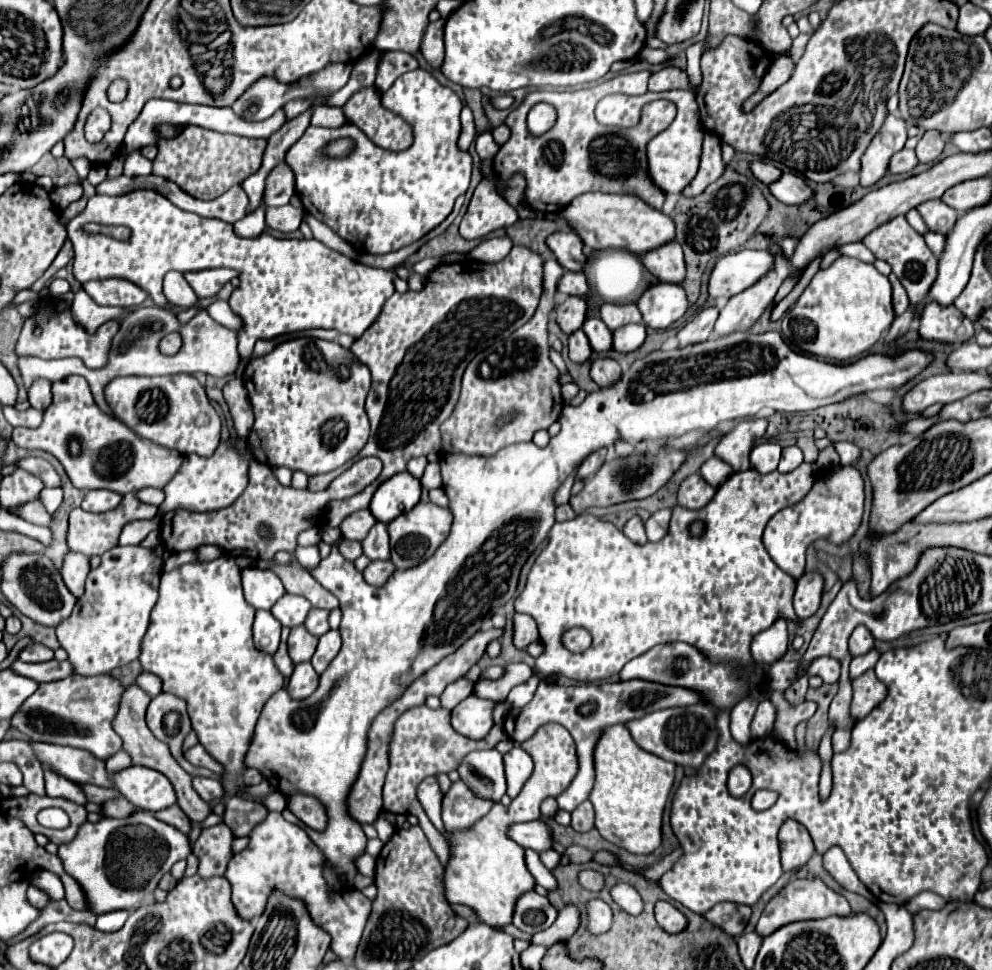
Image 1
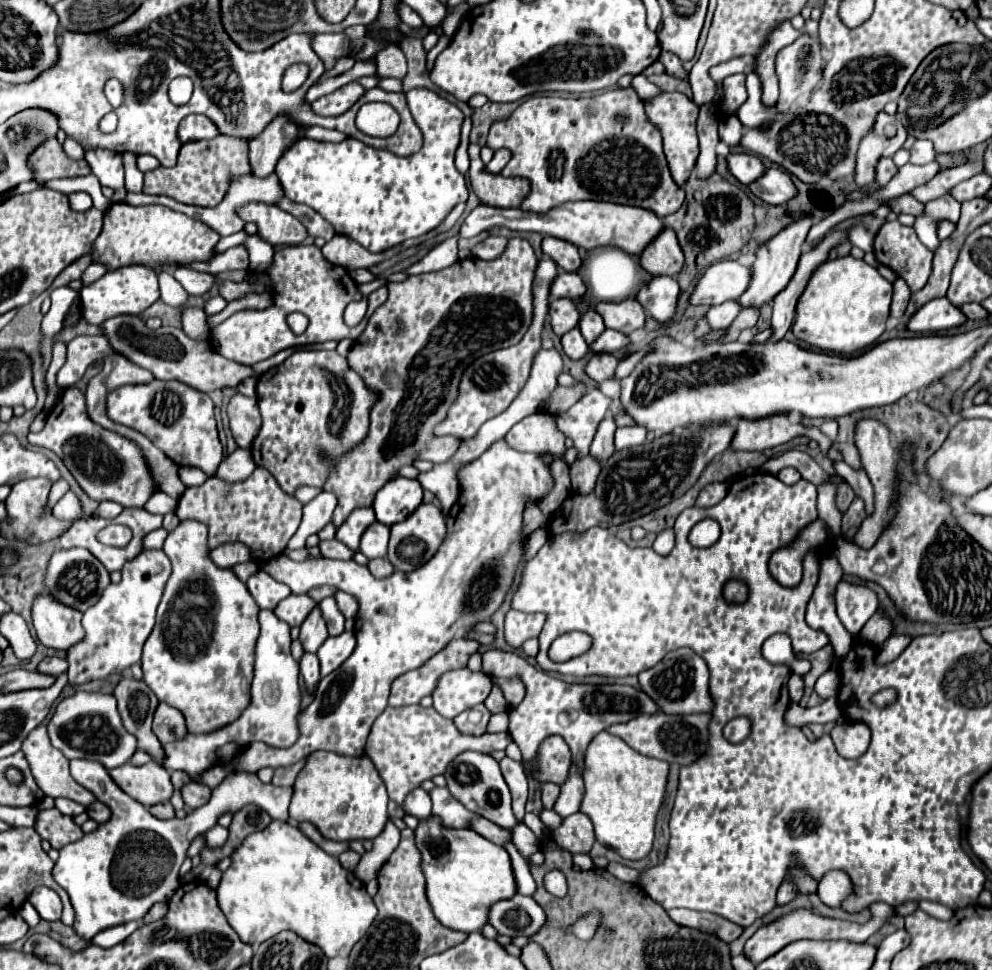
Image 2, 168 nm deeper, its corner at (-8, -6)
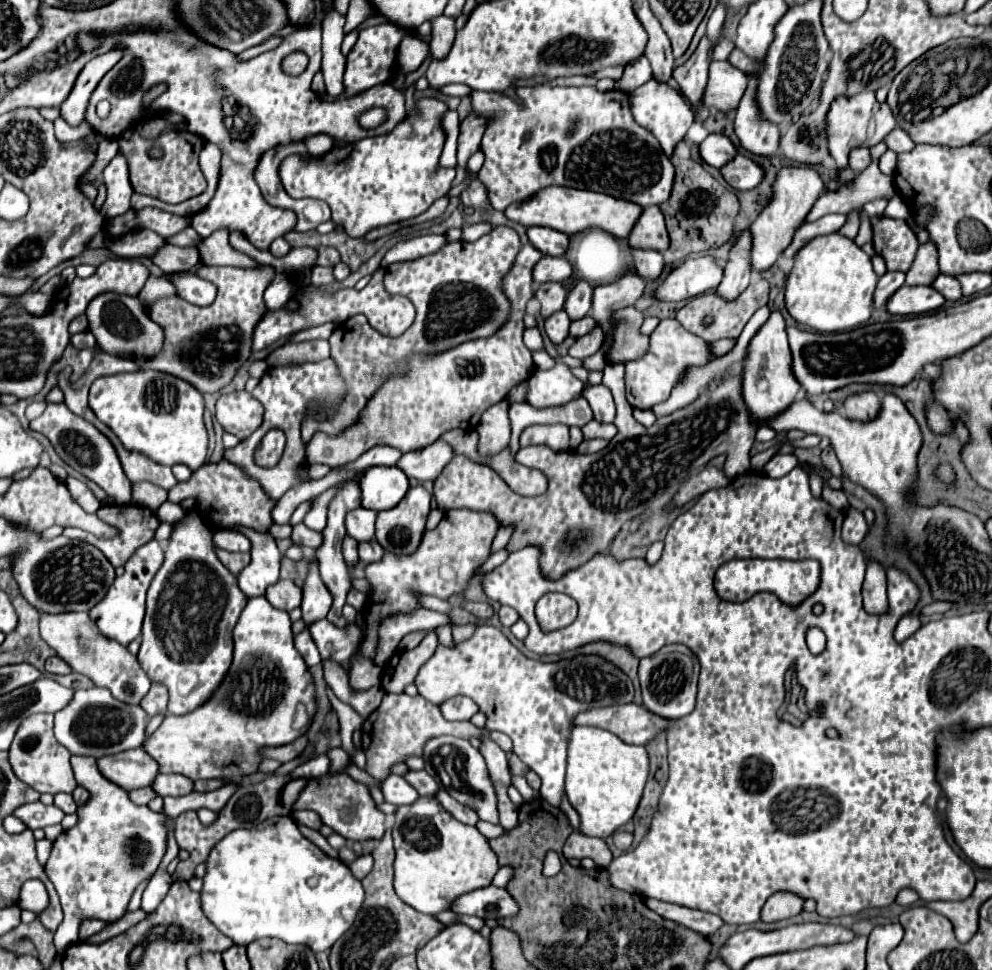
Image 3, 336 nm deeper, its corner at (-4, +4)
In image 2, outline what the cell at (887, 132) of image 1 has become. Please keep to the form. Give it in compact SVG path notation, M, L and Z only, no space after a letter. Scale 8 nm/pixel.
M880 112L874 130L860 142L856 160L856 184L868 188L874 184L874 172L880 158L894 156L906 142L908 132L896 116Z

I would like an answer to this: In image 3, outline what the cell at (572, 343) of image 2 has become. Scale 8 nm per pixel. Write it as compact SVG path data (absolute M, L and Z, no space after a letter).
M558 310L558 314L552 314L550 318L544 320L544 330L554 344L564 342L564 338L568 336L568 328L570 328L570 318L566 318L566 312L562 310Z

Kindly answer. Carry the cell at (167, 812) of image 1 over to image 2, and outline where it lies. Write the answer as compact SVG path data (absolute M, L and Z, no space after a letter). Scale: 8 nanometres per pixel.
M164 802L164 804L156 804L156 806L152 806L152 808L148 808L156 818L164 818L164 820L168 820L168 818L174 818L176 814L174 814L174 808L172 808L172 804L170 802Z

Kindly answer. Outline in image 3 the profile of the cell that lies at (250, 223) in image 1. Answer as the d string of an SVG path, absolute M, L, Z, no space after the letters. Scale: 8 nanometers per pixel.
M186 228L186 230L180 230L178 234L166 238L168 244L176 244L176 246L190 246L190 244L198 244L200 242L200 236L196 234L194 228Z

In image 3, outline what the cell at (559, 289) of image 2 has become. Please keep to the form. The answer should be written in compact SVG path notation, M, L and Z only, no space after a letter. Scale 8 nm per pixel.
M542 256L532 270L532 280L534 286L540 286L544 282L564 282L570 274L572 266L564 256Z

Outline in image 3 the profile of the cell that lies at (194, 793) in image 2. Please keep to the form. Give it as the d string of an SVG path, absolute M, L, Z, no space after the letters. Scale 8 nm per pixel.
M158 774L150 786L162 798L164 796L184 796L192 792L192 782L188 778L182 778L180 774L170 774L170 776Z

